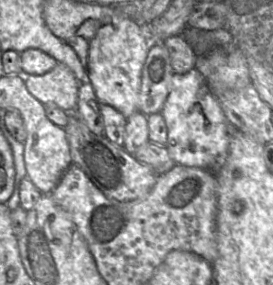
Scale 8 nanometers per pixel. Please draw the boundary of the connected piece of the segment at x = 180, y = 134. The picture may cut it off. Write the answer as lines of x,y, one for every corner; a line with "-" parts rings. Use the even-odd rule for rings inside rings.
196,68
185,74
174,73
169,95
160,113
168,130
166,147
177,164
212,172
223,166
237,128
226,118
219,101

